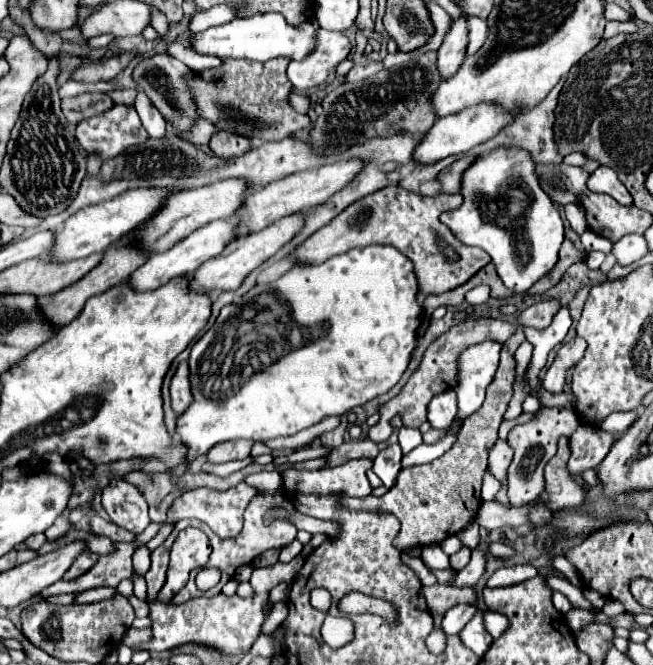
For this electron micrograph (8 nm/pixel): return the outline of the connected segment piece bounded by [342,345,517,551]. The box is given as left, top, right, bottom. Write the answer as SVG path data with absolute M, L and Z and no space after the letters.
M503 345L501 349L501 363L495 373L493 383L487 387L487 399L481 405L477 413L465 419L457 443L439 459L425 463L425 465L413 465L401 469L397 483L385 493L376 497L372 494L364 498L346 497L342 501L343 507L349 510L368 511L375 513L391 513L399 519L401 529L395 537L395 547L399 551L417 547L417 545L429 545L429 543L441 543L445 537L459 533L463 527L467 527L479 507L481 507L481 479L483 471L487 467L487 455L497 439L499 425L503 421L503 415L507 411L507 405L513 397L513 383L515 383L515 357L507 351Z

